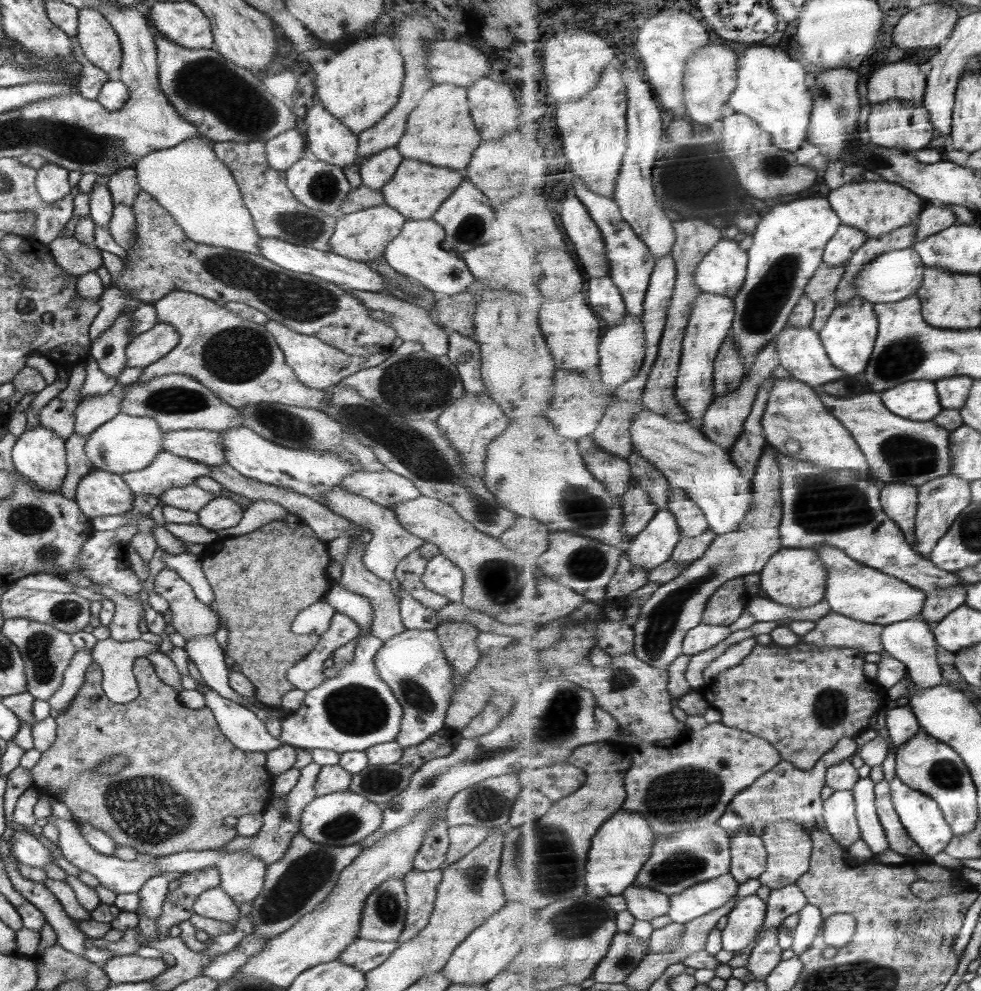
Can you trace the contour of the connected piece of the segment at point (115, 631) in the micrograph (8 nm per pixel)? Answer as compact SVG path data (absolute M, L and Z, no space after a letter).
M102 585L103 596L109 598L116 606L116 613L107 626L114 640L126 642L141 638L142 632L138 629L142 619L143 608L134 597L121 595L108 585Z

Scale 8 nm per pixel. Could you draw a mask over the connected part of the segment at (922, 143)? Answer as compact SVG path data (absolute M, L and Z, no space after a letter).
M889 100L888 102L872 105L870 122L870 134L872 140L876 144L891 148L902 149L904 152L915 154L922 149L928 148L928 144L934 140L934 136L938 130L933 125L933 117L926 107L919 107L918 105L911 105L910 103Z

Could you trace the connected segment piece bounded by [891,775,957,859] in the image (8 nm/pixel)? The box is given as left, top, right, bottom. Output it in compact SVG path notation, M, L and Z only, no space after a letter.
M898 775L891 782L895 805L898 815L901 815L902 823L909 830L910 836L925 851L926 855L935 858L938 854L948 849L948 846L957 837L953 827L948 823L945 812L942 811L941 804L930 795L916 790L909 783L904 782Z

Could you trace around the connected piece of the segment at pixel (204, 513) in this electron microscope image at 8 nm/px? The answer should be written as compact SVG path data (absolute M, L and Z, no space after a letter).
M216 497L197 513L199 524L210 531L219 532L236 526L243 517L240 504L228 497Z

